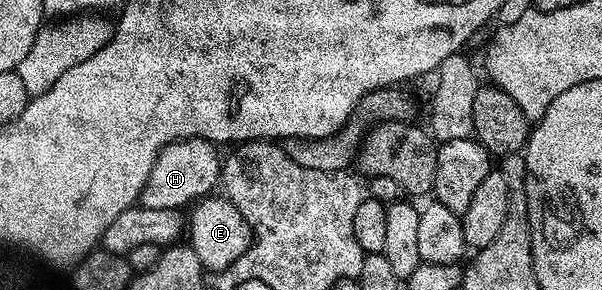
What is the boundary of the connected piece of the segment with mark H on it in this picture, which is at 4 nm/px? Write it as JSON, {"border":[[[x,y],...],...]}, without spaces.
{"border":[[[182,138],[179,142],[171,142],[167,145],[153,164],[153,172],[149,172],[149,180],[141,195],[142,205],[149,208],[169,208],[182,211],[183,206],[190,207],[210,195],[221,182],[221,154],[215,150],[218,150],[216,143],[207,142],[203,138]]]}

